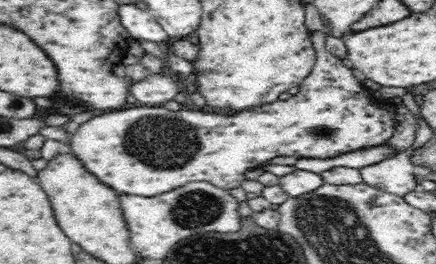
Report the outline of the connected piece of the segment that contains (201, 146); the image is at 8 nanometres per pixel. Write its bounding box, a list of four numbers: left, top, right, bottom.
[70,31,397,197]

